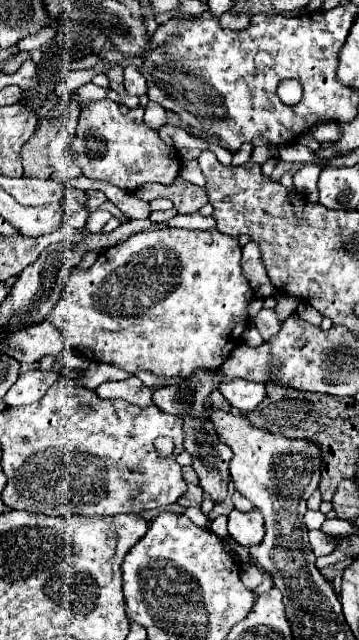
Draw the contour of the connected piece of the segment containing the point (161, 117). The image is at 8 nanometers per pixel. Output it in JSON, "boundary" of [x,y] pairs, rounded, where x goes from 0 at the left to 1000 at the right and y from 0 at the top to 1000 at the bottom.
{"boundary":[[[412,161],[407,177],[401,177],[401,192],[423,202],[446,202],[451,195],[462,195],[462,170],[446,167],[440,161]]]}

